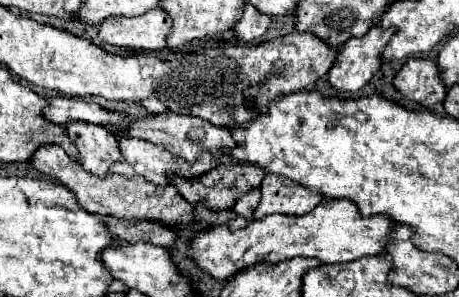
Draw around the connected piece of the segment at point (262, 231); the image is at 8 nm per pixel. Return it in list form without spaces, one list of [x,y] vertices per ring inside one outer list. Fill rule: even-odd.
[[[328,198],[318,204],[312,212],[302,216],[286,216],[286,214],[270,214],[260,220],[252,220],[246,228],[232,232],[228,224],[210,228],[208,232],[200,232],[190,244],[192,260],[208,272],[216,280],[228,280],[238,270],[252,266],[254,262],[268,260],[272,264],[294,258],[318,258],[324,264],[352,262],[362,256],[382,256],[386,254],[386,244],[390,240],[390,230],[394,220],[384,214],[376,216],[360,216],[356,204],[344,198]]]

